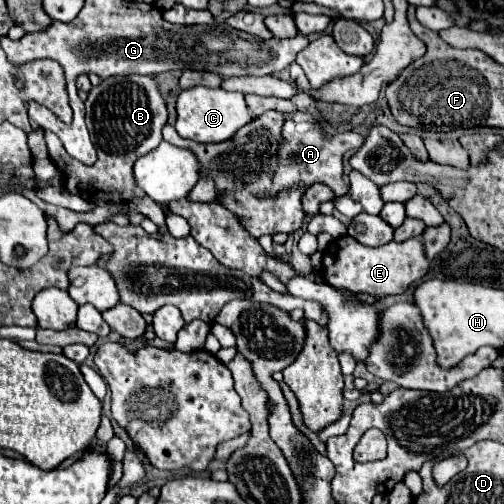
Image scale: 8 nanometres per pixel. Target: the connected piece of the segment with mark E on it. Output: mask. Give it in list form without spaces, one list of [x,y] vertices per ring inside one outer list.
[[[350,235],[338,237],[338,241],[330,243],[322,259],[324,277],[332,279],[330,285],[346,287],[354,293],[368,293],[368,295],[374,295],[376,299],[404,293],[412,283],[422,279],[422,275],[428,271],[428,265],[430,263],[424,255],[424,247],[420,239],[408,239],[404,243],[390,241],[380,247],[366,247]]]

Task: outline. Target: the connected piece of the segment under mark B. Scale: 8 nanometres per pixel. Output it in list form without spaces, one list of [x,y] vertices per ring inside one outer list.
[[[118,75],[104,79],[88,93],[86,113],[90,135],[94,135],[94,145],[98,149],[98,161],[94,165],[84,165],[70,157],[60,139],[54,133],[44,131],[50,159],[64,173],[64,189],[72,195],[78,193],[90,203],[130,203],[144,197],[144,191],[140,191],[132,179],[132,165],[140,155],[146,155],[160,145],[162,127],[168,119],[156,81],[144,75]]]

